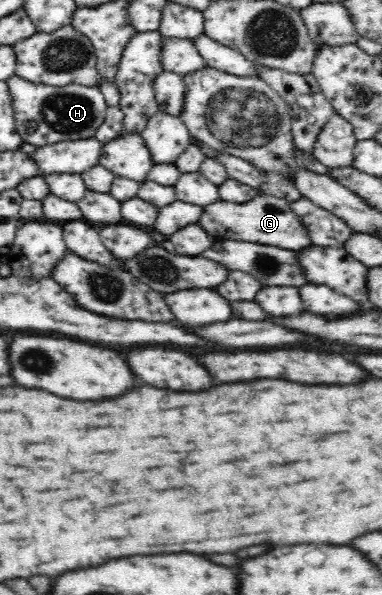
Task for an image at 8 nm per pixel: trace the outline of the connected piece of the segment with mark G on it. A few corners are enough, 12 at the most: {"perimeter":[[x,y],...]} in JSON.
{"perimeter":[[260,193],[220,200],[198,224],[222,240],[310,246],[290,203]]}

